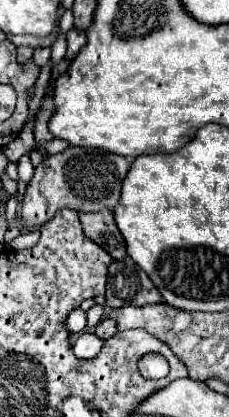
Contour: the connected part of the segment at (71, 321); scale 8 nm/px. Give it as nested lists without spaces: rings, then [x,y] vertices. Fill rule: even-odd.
[[[81,308],[73,310],[73,312],[67,316],[65,326],[67,326],[69,332],[75,332],[75,334],[77,334],[77,332],[83,332],[83,328],[85,328],[85,312],[83,312]]]

